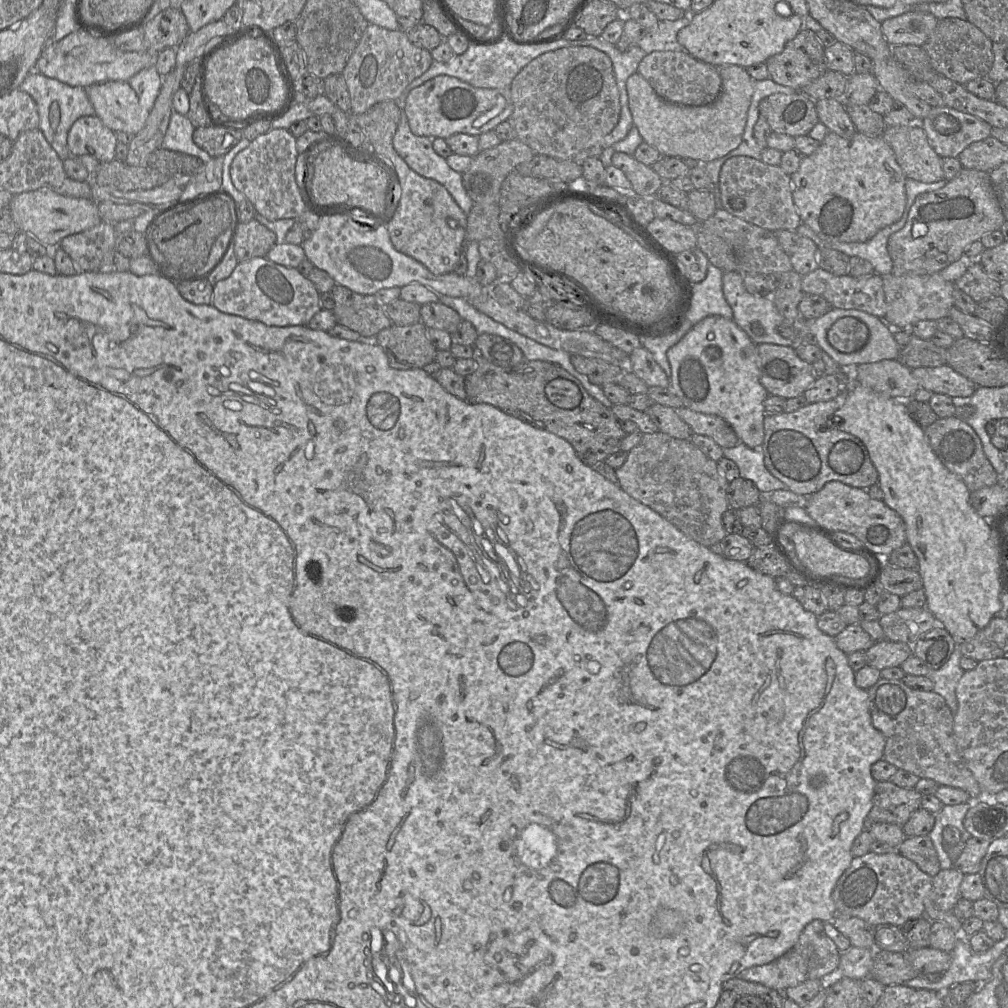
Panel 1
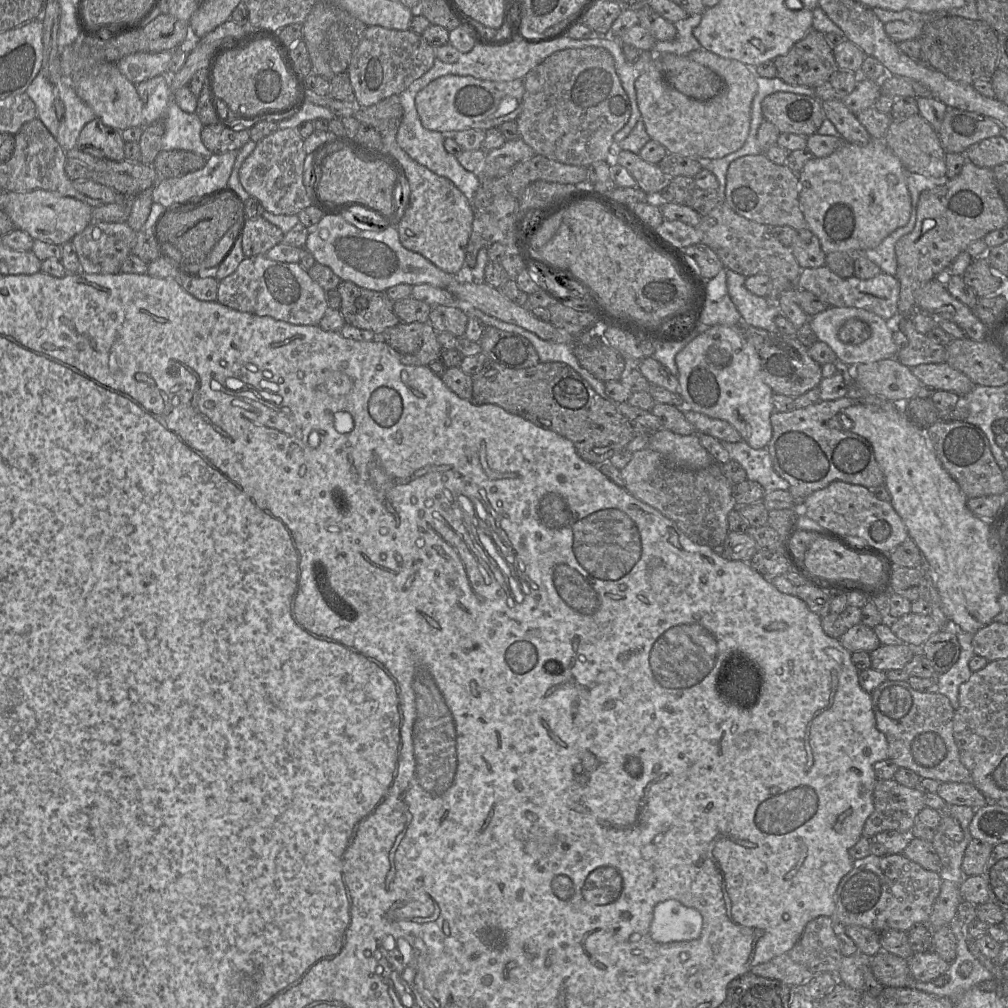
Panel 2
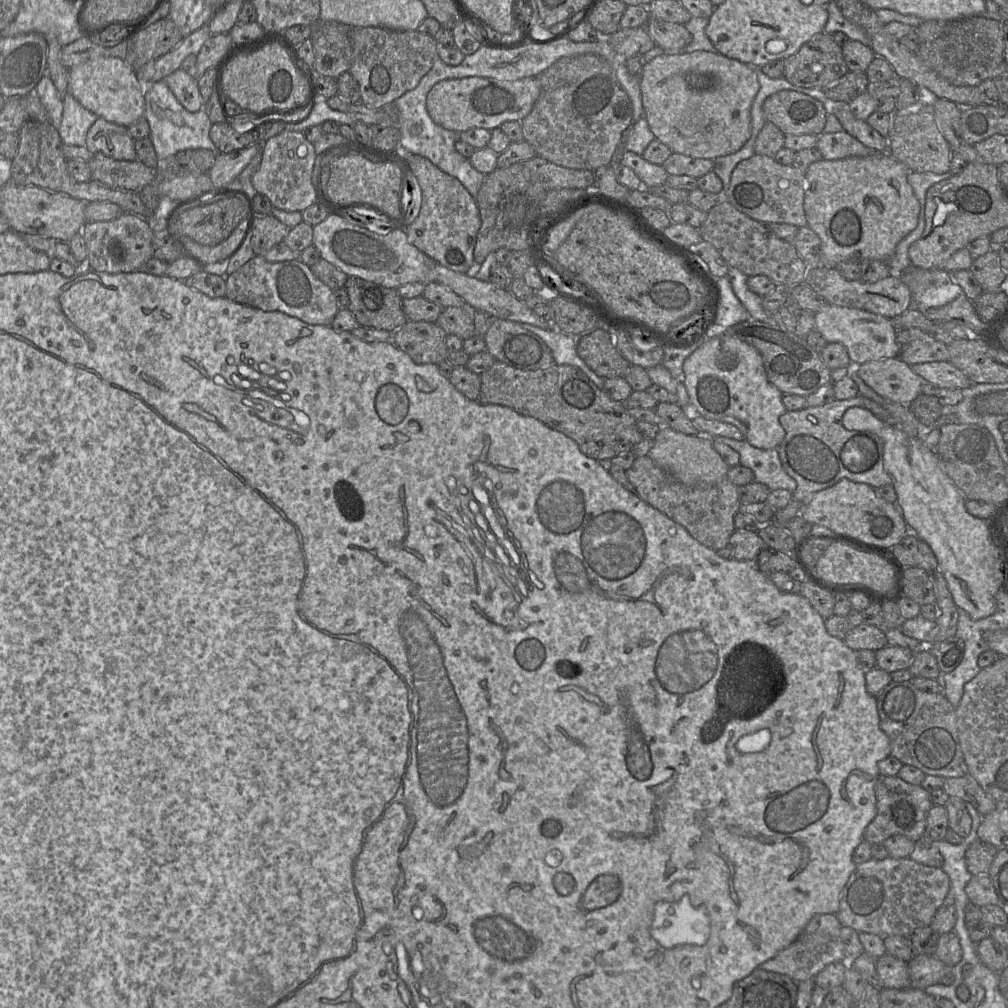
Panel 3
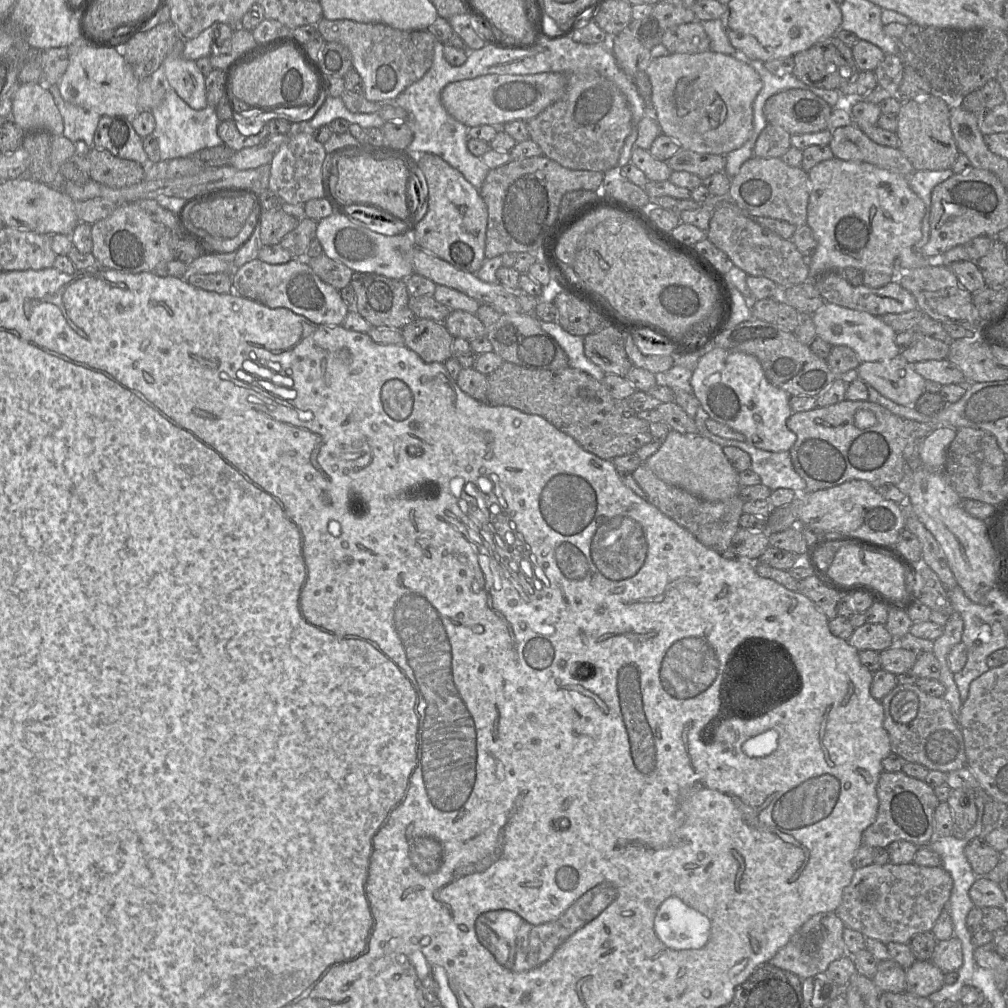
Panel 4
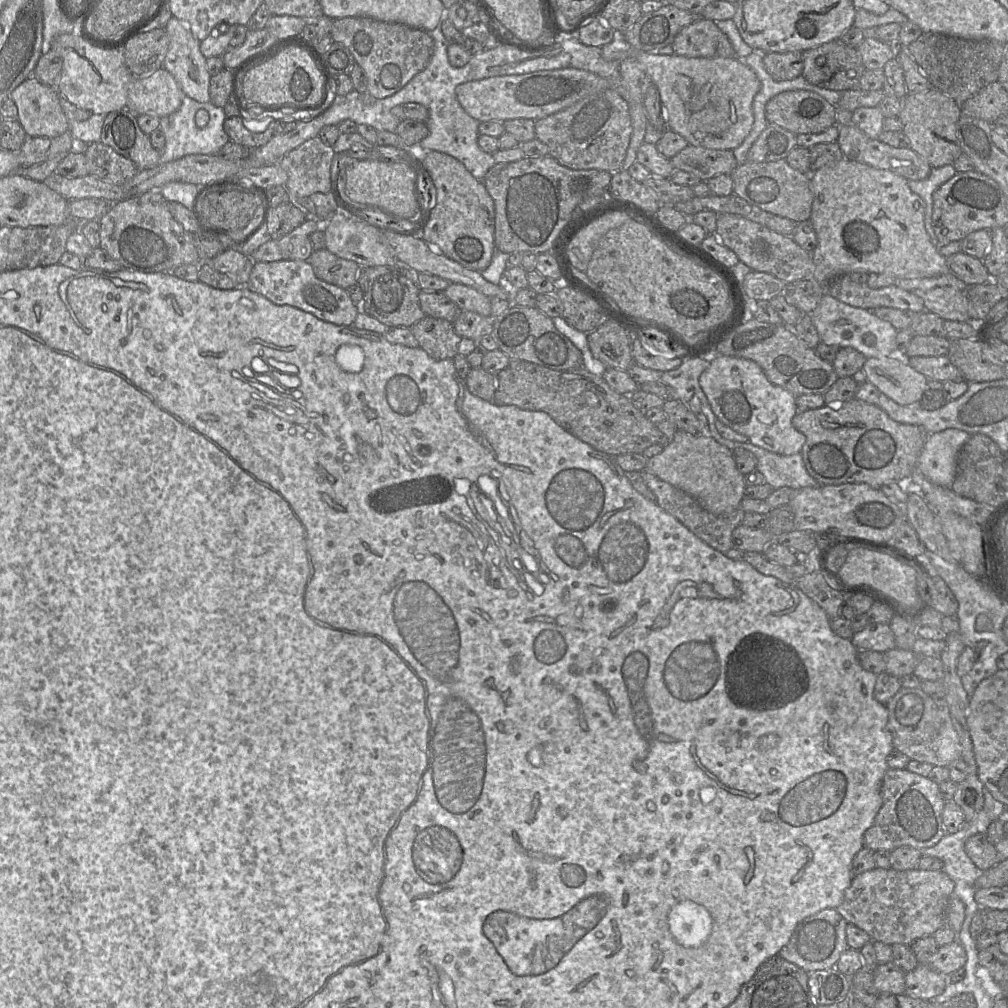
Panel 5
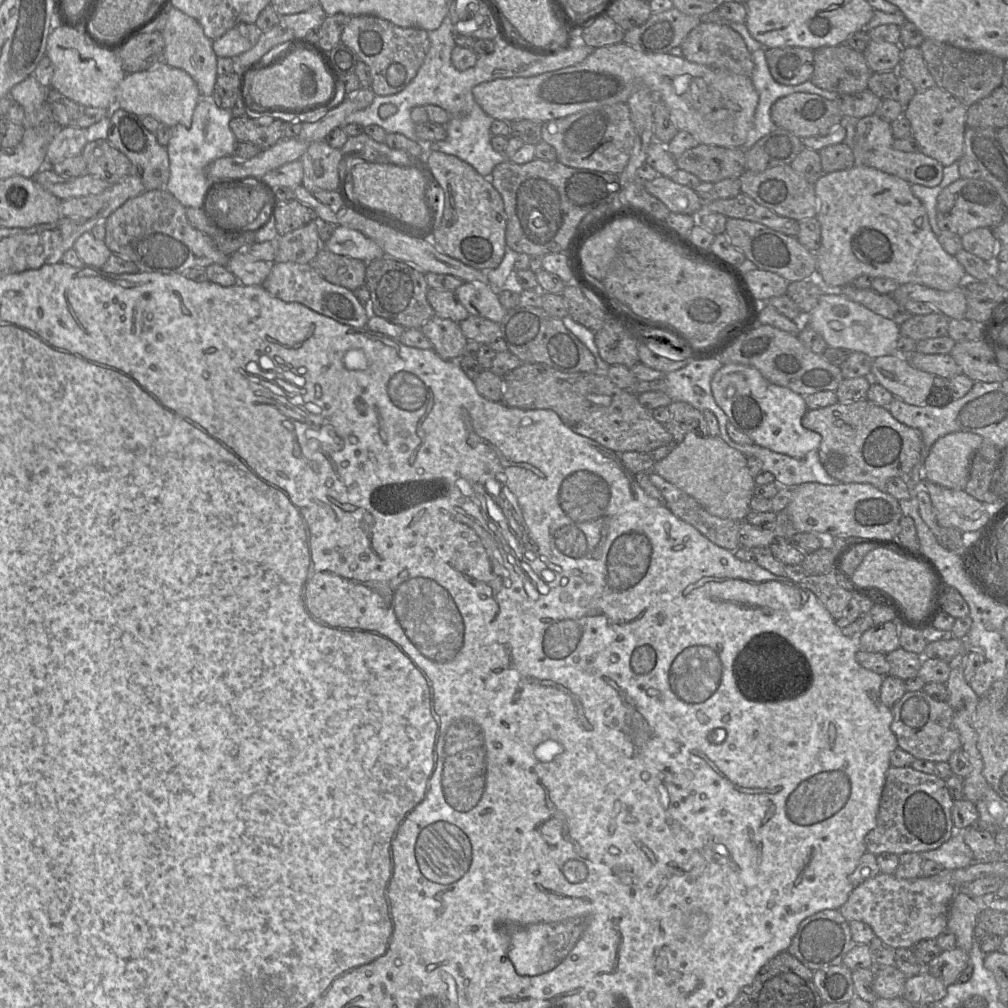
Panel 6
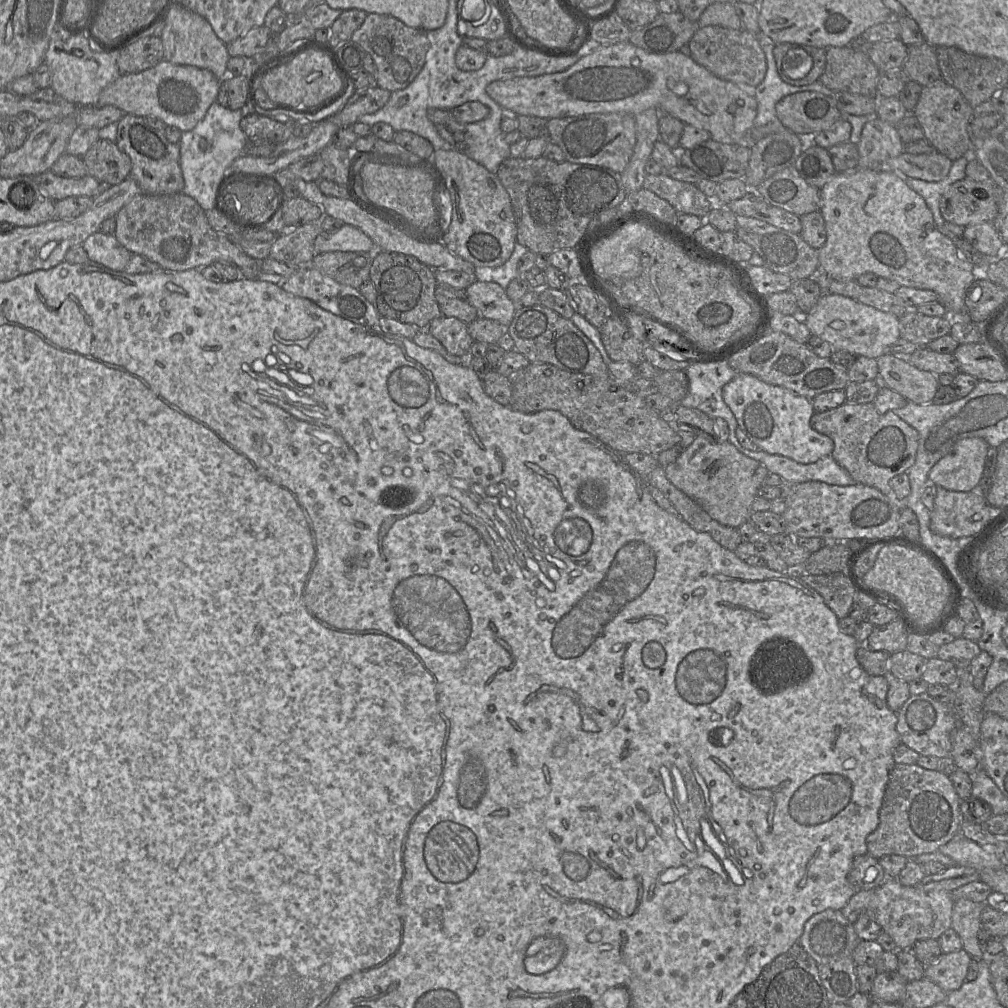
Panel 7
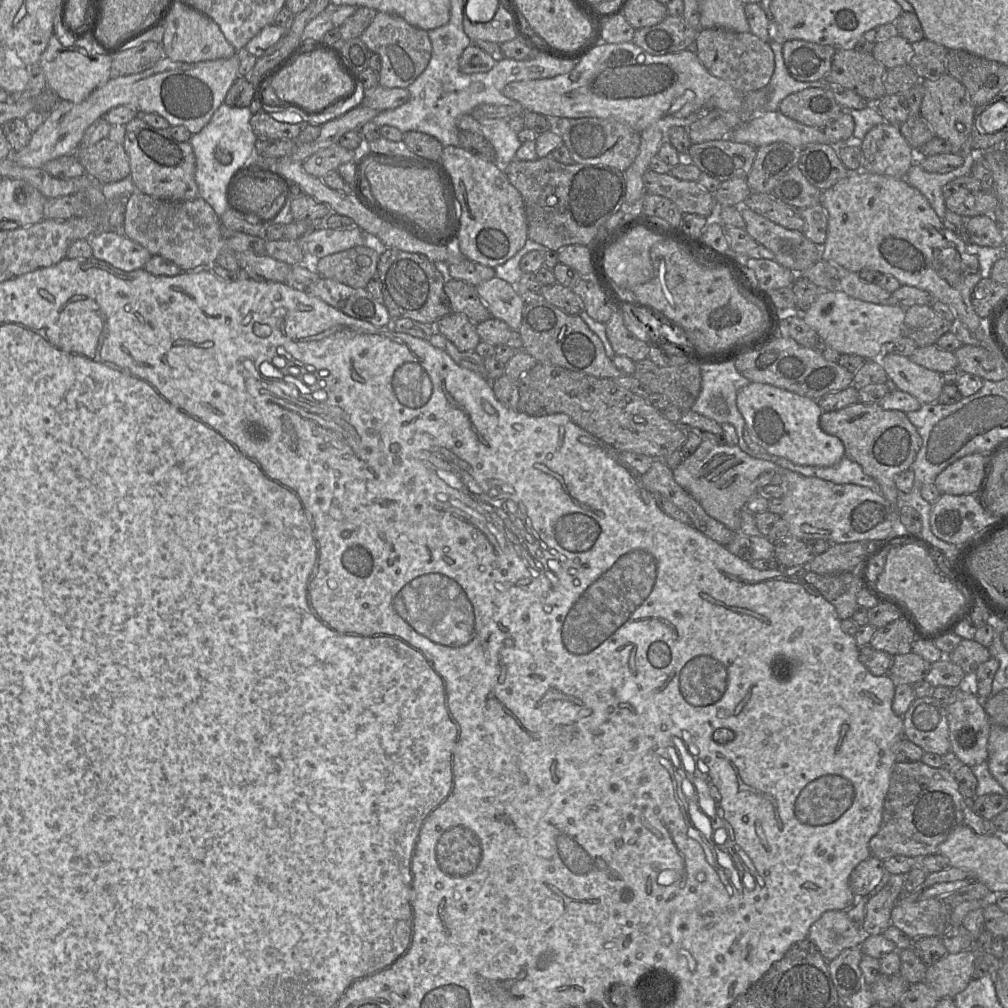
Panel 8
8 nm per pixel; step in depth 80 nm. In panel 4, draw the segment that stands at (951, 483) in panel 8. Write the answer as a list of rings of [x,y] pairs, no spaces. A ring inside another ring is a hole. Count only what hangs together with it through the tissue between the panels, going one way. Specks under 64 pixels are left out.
[[[941,427],[931,432],[921,443],[919,461],[932,471],[944,471],[946,453],[956,436],[955,427]]]

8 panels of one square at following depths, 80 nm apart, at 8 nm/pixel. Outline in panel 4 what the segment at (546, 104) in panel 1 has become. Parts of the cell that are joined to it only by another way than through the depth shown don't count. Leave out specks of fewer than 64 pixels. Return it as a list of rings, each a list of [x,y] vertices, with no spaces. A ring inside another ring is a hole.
[[[568,74],[564,95],[527,121],[529,138],[542,150],[542,155],[572,170],[606,172],[618,164],[621,150],[632,129],[629,104],[618,87],[601,75]]]

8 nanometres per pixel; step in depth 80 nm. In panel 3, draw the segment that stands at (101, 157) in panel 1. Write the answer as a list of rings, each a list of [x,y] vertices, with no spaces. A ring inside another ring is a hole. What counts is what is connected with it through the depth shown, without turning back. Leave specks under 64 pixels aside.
[[[98,118],[87,132],[85,147],[93,154],[102,153],[115,160],[134,161],[137,159],[134,142],[135,140],[128,132],[128,127]]]

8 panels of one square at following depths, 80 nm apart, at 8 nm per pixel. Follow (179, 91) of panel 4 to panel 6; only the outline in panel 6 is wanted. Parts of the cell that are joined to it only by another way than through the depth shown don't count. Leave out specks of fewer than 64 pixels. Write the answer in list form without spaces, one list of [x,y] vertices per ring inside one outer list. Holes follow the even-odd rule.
[[[170,6],[168,19],[162,31],[165,48],[163,61],[174,68],[188,73],[197,84],[200,97],[212,97],[217,79],[217,55],[213,50],[213,41],[203,32],[201,25],[192,17]]]

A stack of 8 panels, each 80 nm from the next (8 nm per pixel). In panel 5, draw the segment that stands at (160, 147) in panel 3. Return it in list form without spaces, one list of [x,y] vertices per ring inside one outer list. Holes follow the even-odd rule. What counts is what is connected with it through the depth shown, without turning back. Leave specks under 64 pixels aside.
[[[187,96],[184,97],[177,111],[160,118],[159,129],[165,136],[161,163],[171,162],[192,154],[217,155],[218,151],[230,140],[223,129],[225,119],[223,108],[216,107],[211,102],[200,103]],[[199,110],[205,110],[209,115],[209,121],[203,128],[198,128],[195,123],[195,115]]]

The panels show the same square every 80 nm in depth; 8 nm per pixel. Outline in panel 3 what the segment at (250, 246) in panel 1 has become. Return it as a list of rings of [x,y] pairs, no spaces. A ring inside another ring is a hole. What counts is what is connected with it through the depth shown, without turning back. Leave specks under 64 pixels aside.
[[[271,214],[254,216],[250,228],[250,240],[255,255],[264,255],[282,243],[290,229]]]

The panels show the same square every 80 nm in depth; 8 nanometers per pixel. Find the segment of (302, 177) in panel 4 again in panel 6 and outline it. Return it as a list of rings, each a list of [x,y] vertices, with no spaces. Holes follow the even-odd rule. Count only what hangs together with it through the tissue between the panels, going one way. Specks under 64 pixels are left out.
[[[325,140],[310,143],[299,159],[303,166],[301,185],[311,193],[318,189],[339,190],[339,164],[343,157],[340,149],[331,147]]]

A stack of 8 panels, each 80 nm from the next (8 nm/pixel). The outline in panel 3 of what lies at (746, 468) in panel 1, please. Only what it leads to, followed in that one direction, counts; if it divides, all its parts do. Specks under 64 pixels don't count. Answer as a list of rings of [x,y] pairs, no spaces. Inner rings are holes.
[[[715,436],[714,440],[737,451],[740,464],[753,471],[754,481],[766,485],[770,491],[784,489],[793,492],[796,489],[797,483],[783,469],[777,449],[759,449],[745,439]]]

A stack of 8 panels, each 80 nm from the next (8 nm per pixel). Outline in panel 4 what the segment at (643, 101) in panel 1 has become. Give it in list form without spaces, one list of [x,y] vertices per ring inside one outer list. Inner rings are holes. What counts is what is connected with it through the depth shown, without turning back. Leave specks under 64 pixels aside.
[[[712,51],[698,54],[669,54],[652,58],[646,69],[652,86],[651,105],[653,115],[660,127],[661,134],[664,134],[676,141],[681,149],[701,154],[717,154],[725,156],[731,151],[739,149],[752,135],[753,132],[753,102],[762,88],[762,81],[752,67],[732,56]]]

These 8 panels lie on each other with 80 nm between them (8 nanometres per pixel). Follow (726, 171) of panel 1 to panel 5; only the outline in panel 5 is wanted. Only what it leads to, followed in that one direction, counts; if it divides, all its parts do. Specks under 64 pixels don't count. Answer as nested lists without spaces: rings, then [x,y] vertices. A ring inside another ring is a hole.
[[[785,159],[759,163],[746,161],[738,165],[730,175],[733,193],[750,205],[797,223],[810,220],[813,201],[810,174],[792,168]]]

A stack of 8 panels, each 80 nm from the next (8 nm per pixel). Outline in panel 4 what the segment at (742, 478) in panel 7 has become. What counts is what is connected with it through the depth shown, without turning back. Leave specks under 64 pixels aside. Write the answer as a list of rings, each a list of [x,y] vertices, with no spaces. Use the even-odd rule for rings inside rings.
[[[670,430],[656,453],[644,461],[661,480],[708,501],[720,501],[739,495],[738,471],[731,465],[723,447],[701,435]]]

